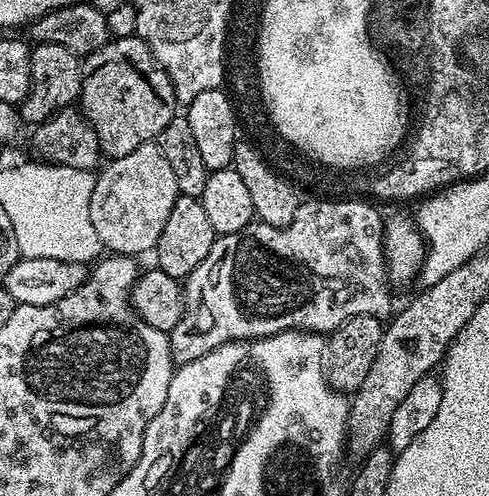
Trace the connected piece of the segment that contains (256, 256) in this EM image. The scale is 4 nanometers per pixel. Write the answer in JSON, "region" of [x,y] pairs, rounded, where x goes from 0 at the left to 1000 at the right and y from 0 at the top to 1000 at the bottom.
{"region":[[[734,397],[654,399],[613,407],[599,446],[581,458],[517,446],[485,470],[442,480],[427,518],[372,573],[374,637],[346,671],[350,720],[360,734],[395,728],[487,683],[532,683],[577,667],[675,671],[724,635],[802,633],[804,573],[783,508],[785,435],[775,435],[765,407]]]}

